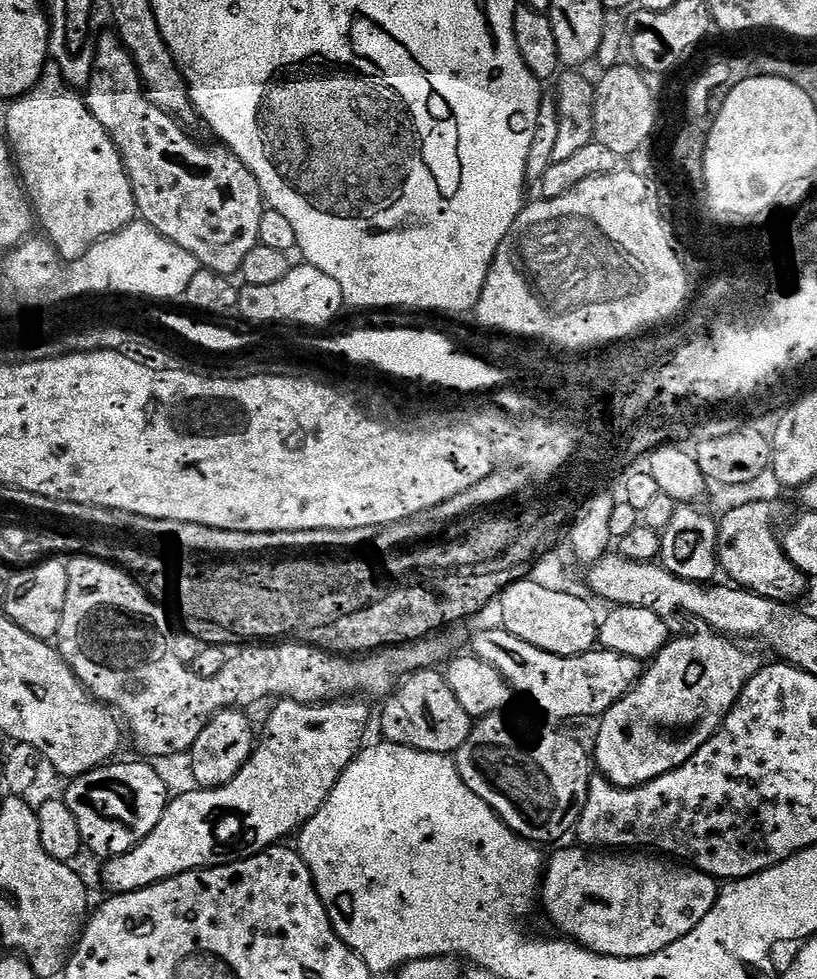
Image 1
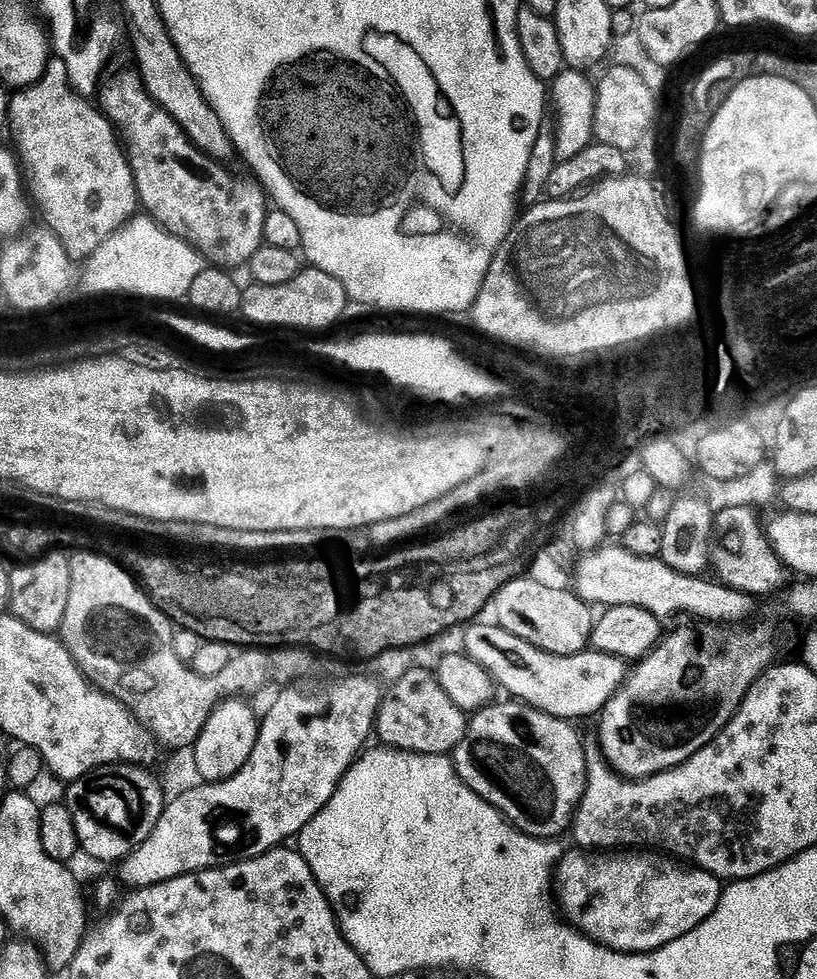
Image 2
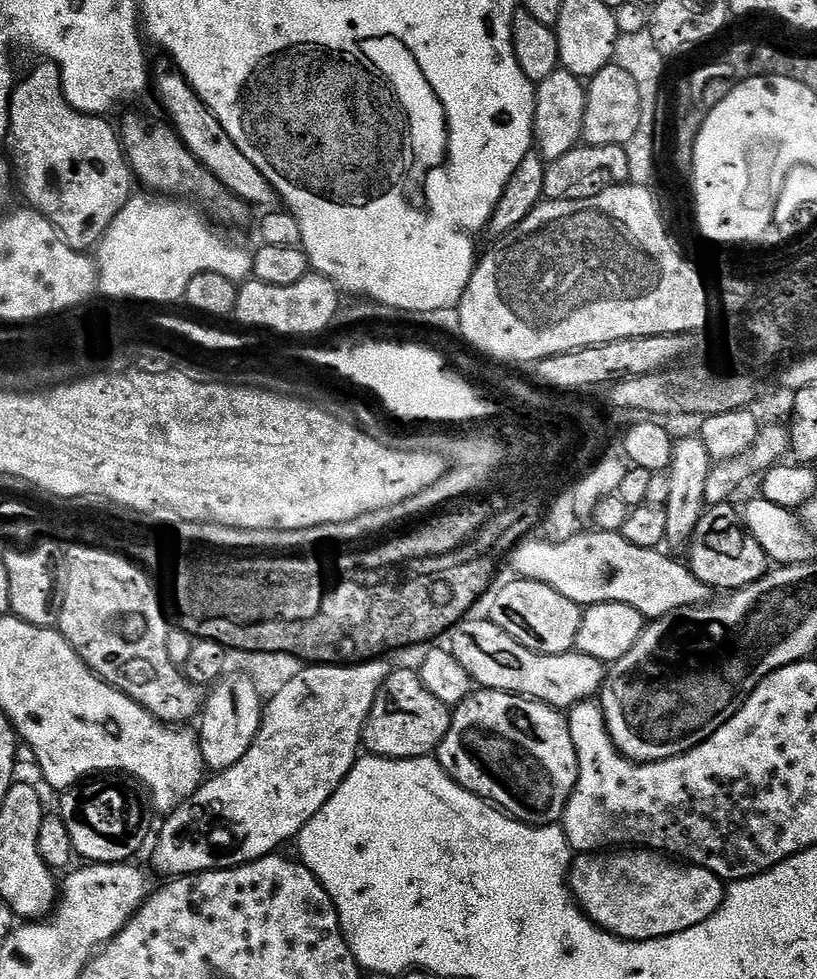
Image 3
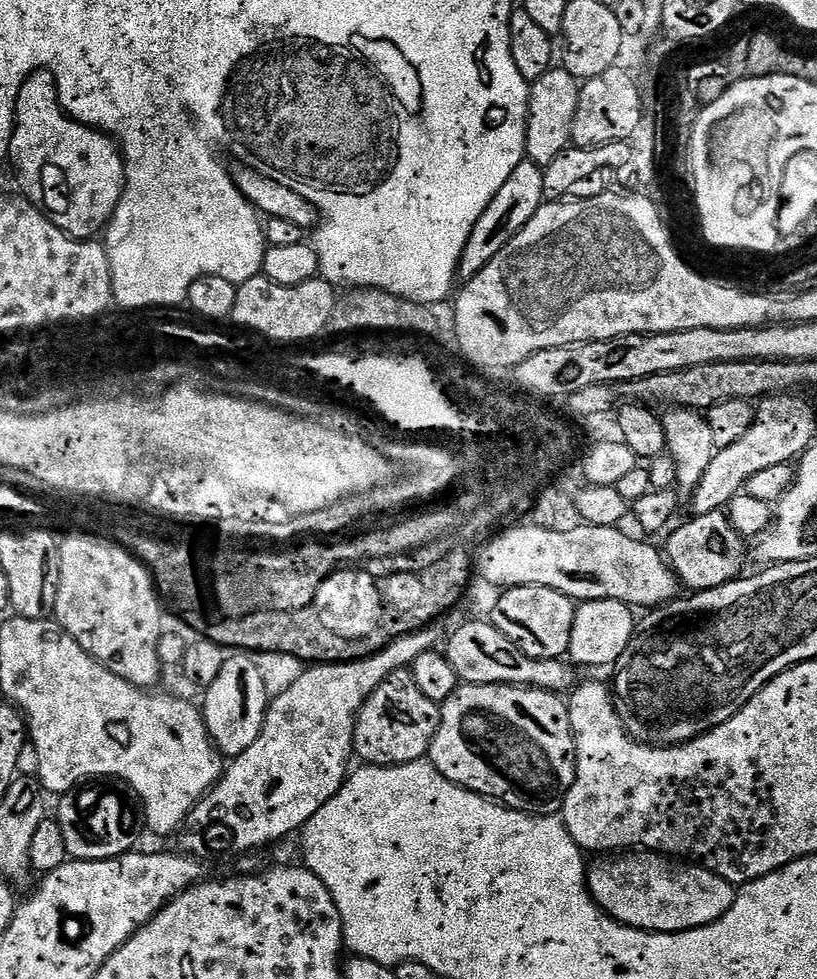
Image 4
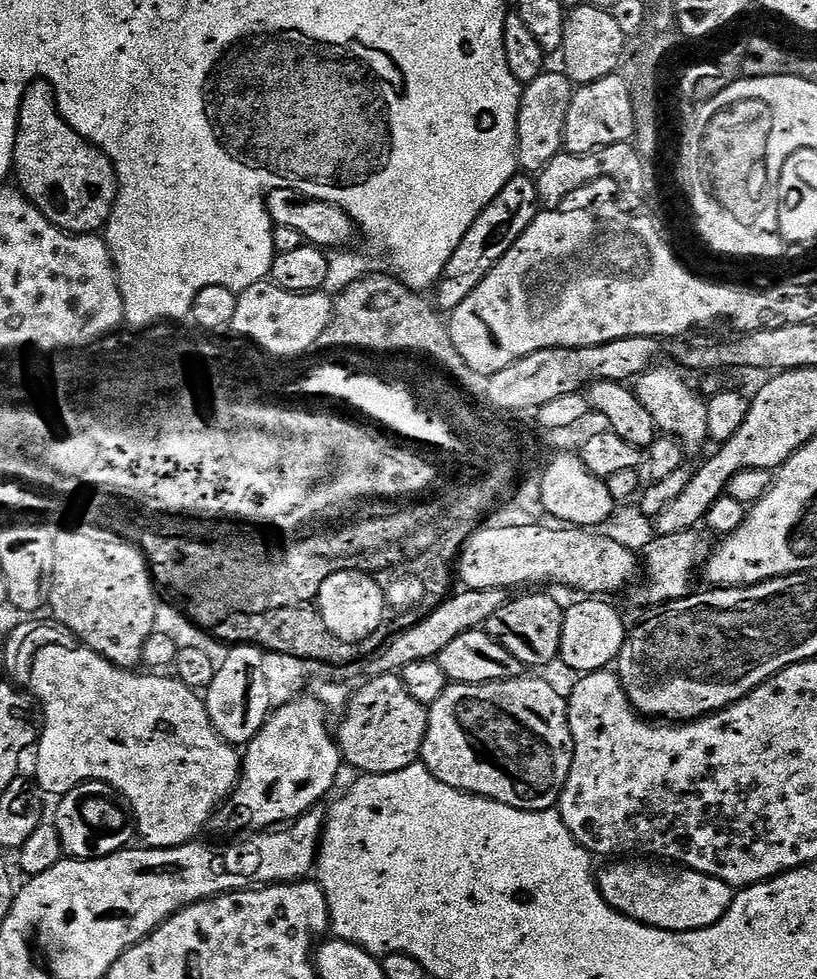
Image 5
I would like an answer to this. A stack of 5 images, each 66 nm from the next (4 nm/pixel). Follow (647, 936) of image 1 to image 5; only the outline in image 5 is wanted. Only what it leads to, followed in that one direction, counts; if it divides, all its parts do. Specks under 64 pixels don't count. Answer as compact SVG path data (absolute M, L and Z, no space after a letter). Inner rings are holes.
M616 858L605 864L608 865L596 872L596 885L600 887L602 898L606 898L606 902L614 910L642 922L648 928L661 928L667 932L702 930L706 926L714 926L714 922L722 919L732 904L734 889L731 884L693 868L661 862L656 858Z

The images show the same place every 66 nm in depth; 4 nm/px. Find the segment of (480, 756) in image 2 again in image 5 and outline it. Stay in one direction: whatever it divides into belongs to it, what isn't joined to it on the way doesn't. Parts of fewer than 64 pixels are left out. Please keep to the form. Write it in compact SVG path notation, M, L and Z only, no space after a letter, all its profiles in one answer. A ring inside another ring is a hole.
M525 674L513 680L491 680L481 684L449 683L446 690L442 690L442 698L428 708L428 730L424 745L420 751L420 760L446 786L454 786L460 792L470 792L474 796L485 796L487 800L497 800L506 806L514 806L518 810L527 812L551 812L559 805L560 795L566 786L566 778L570 774L572 765L572 735L568 721L568 702L565 693L559 692L548 680L539 680L539 675Z

